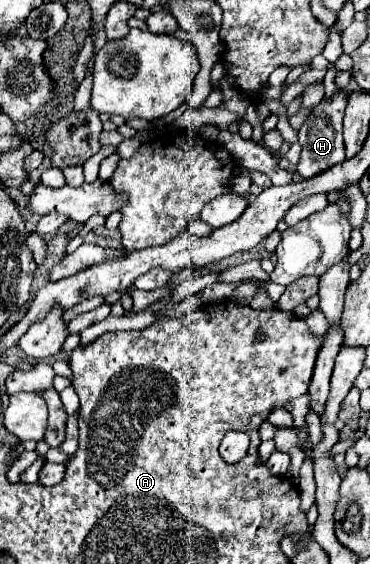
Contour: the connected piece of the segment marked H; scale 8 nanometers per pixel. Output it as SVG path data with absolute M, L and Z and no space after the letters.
M338 89L338 93L334 95L334 99L330 103L318 103L312 111L312 117L308 117L308 121L302 125L298 137L300 137L300 145L302 145L302 159L296 167L296 171L310 179L316 177L324 171L328 171L334 165L344 161L344 140L342 135L342 119L344 119L344 109L346 109L346 93L344 89Z

